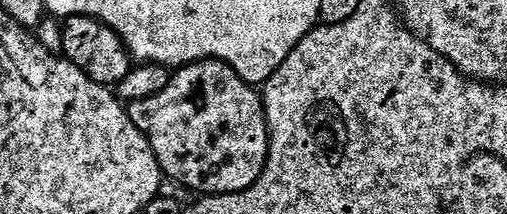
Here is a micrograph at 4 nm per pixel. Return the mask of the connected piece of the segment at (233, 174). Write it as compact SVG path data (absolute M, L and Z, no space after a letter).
M197 60L195 64L185 65L171 75L168 86L164 86L164 90L160 90L158 96L152 98L144 98L140 102L132 102L128 105L128 111L132 122L138 129L146 135L148 142L152 146L152 150L156 154L158 164L162 167L163 173L169 179L189 189L191 193L205 194L208 196L223 196L224 194L232 194L233 192L243 192L248 190L260 178L260 174L266 165L268 158L268 150L270 149L270 131L266 125L266 111L262 105L262 97L259 89L253 84L244 82L244 78L240 78L240 74L236 74L236 70L230 64L225 64L222 60Z

